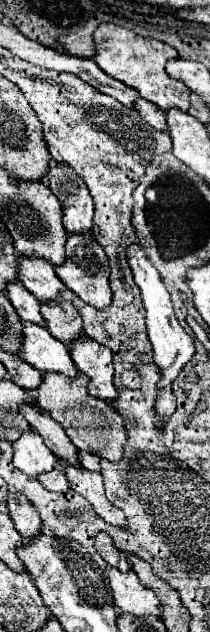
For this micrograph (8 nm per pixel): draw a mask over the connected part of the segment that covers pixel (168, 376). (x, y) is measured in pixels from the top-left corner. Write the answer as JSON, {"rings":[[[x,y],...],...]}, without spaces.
{"rings":[[[132,245],[128,247],[128,263],[134,271],[134,281],[142,291],[142,301],[144,301],[144,309],[146,309],[146,325],[148,325],[148,337],[150,343],[154,347],[154,361],[162,371],[162,381],[160,381],[160,393],[156,399],[156,411],[158,411],[158,427],[174,413],[174,395],[170,393],[170,385],[176,379],[176,375],[180,373],[180,369],[190,361],[192,353],[194,353],[194,343],[190,339],[190,335],[180,327],[174,309],[172,309],[172,299],[156,271],[156,267],[146,259],[146,253],[140,249],[140,245]]]}

